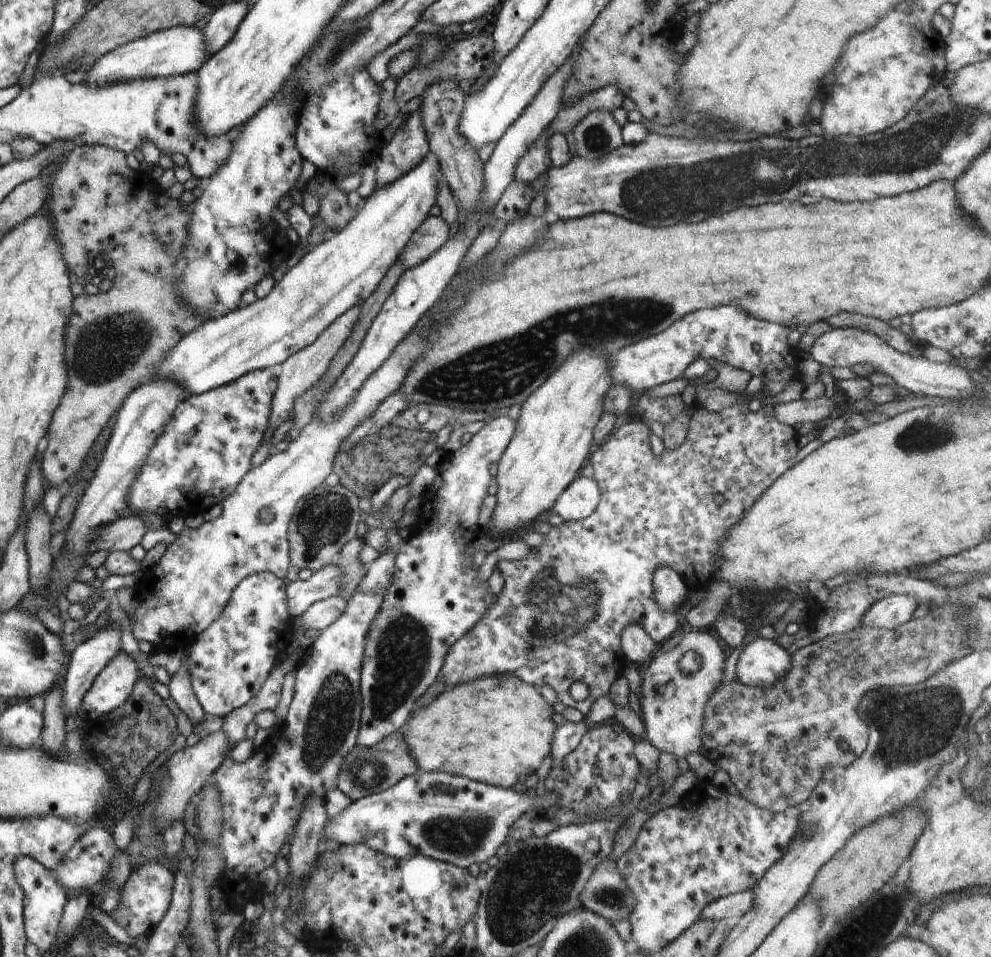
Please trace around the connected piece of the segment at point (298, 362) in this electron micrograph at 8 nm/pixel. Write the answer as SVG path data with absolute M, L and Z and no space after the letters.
M360 306L358 308L350 308L348 312L344 312L342 316L339 316L332 324L329 324L326 330L309 347L293 354L288 360L277 366L277 388L272 398L270 418L268 418L268 426L274 427L273 432L288 418L291 418L295 400L315 386L318 380L326 374L330 360L336 356L338 350L348 340L348 336L350 336L359 318Z

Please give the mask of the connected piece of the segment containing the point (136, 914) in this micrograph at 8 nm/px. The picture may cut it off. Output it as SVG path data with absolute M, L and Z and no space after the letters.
M150 860L138 868L132 868L128 880L123 884L120 908L109 915L120 928L126 930L132 940L136 940L140 936L149 936L170 908L174 883L173 873L160 861Z

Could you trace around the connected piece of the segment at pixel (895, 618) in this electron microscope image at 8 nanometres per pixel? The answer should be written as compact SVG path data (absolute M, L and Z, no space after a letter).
M889 594L868 608L860 620L860 628L894 630L912 620L918 606L913 596Z

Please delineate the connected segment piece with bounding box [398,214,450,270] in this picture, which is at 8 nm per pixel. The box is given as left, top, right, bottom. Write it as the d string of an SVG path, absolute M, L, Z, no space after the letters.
M428 215L426 220L414 230L408 244L402 248L398 262L404 270L416 268L440 250L450 236L449 224L441 216Z

